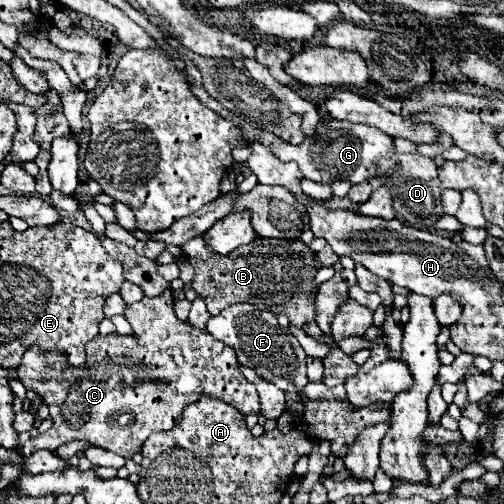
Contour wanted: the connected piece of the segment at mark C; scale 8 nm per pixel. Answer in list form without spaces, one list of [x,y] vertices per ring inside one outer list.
[[[170,290],[156,298],[144,296],[140,302],[128,306],[124,310],[124,316],[132,326],[132,334],[120,336],[118,332],[114,332],[110,336],[96,336],[86,346],[86,362],[78,368],[70,368],[62,352],[42,352],[42,348],[28,348],[24,352],[22,364],[16,368],[16,378],[26,386],[26,390],[42,396],[42,400],[50,408],[50,418],[54,422],[48,432],[30,438],[26,444],[36,450],[54,452],[66,442],[86,440],[90,446],[98,446],[124,458],[132,458],[132,454],[142,450],[142,444],[150,434],[174,428],[184,408],[196,402],[200,396],[222,398],[244,416],[248,416],[250,412],[258,414],[260,400],[256,386],[240,374],[236,352],[230,346],[214,340],[210,332],[196,330],[180,322],[174,314],[174,298]]]

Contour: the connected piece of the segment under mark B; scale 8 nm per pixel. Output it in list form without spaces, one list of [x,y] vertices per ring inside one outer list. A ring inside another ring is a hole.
[[[198,236],[188,240],[182,246],[182,252],[196,272],[192,288],[206,302],[210,314],[218,314],[230,304],[247,302],[274,314],[286,314],[298,328],[302,328],[306,320],[314,318],[314,298],[318,292],[318,286],[314,284],[314,254],[302,240],[290,242],[258,238],[242,248],[236,248],[228,256],[220,256],[210,252],[204,238]]]

